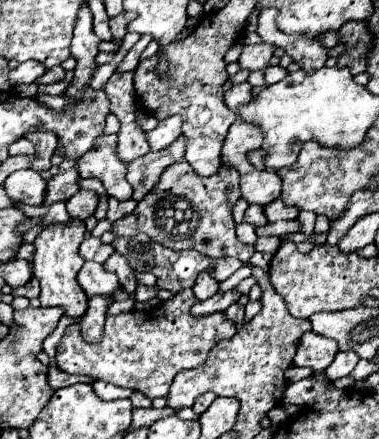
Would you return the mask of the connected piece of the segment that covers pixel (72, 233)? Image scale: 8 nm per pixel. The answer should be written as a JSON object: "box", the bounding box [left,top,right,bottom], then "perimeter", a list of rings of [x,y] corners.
{"box":[32,219,88,317],"perimeter":[[[74,219],[68,225],[50,225],[46,227],[34,241],[34,259],[32,259],[32,273],[40,281],[40,305],[52,307],[60,305],[64,315],[68,317],[82,317],[88,309],[88,297],[76,281],[76,275],[84,263],[78,253],[78,245],[86,237],[86,227],[80,219]]]}

